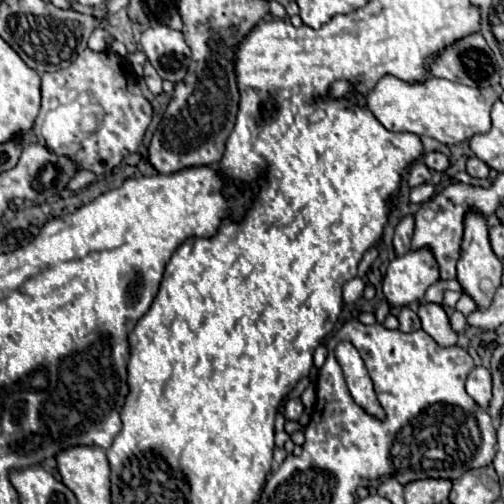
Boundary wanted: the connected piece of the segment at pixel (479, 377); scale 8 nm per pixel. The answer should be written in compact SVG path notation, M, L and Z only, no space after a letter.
M479 366L479 368L471 370L471 374L467 378L467 392L481 408L489 406L489 402L491 402L491 374L487 368Z

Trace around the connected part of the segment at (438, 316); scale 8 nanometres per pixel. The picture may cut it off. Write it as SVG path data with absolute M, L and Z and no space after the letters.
M419 304L419 318L423 330L441 346L453 346L457 342L457 334L451 330L447 314L441 304Z

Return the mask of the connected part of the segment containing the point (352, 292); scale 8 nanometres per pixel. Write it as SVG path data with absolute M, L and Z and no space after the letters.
M353 278L345 284L343 288L343 300L345 302L355 302L363 295L363 288L365 288L365 282L361 278Z

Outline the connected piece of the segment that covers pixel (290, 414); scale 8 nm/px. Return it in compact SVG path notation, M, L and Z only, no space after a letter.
M299 398L289 400L285 404L285 420L299 420L301 412L303 412L303 402Z

